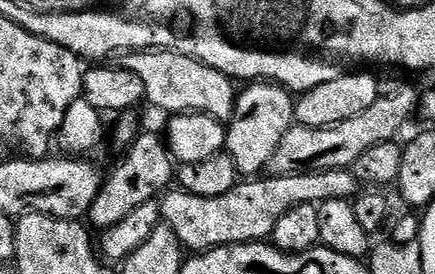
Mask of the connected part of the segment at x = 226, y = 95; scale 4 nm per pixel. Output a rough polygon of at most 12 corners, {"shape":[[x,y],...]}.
{"shape":[[128,53],[145,100],[164,114],[233,116],[234,81],[201,60]]}

